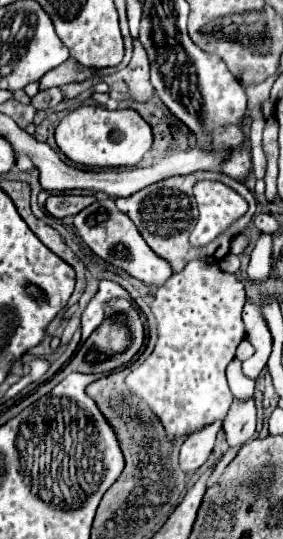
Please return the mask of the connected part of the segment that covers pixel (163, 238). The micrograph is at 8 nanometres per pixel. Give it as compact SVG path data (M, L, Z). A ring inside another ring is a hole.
M200 171L200 173L190 173L190 175L176 175L176 177L168 177L164 181L156 181L154 185L148 185L148 189L142 189L140 193L134 193L132 197L118 197L116 199L116 207L124 213L128 213L128 217L136 223L140 235L144 237L144 241L160 255L164 257L166 261L170 261L174 273L182 271L186 267L186 263L190 263L192 259L200 259L200 261L206 261L206 263L212 263L212 261L222 261L228 253L230 253L230 247L232 247L232 239L246 233L250 221L254 219L256 213L257 201L254 193L242 183L242 181L236 181L220 171ZM222 175L222 183L236 189L246 201L248 201L248 213L238 219L232 227L222 235L222 243L210 243L210 245L204 245L204 247L192 247L188 243L188 235L190 231L194 229L194 223L196 223L196 203L194 203L194 195L192 195L192 185L196 183L196 179L208 179L208 177L220 177Z

